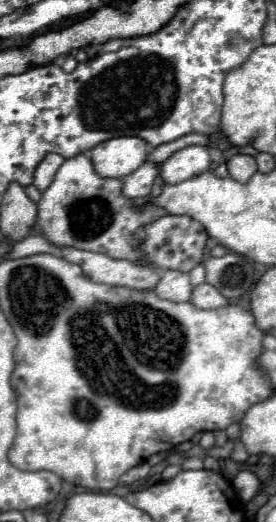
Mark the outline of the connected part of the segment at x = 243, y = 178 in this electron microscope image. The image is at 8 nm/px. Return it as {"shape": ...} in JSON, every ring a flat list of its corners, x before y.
{"shape":[[235,154,227,160,229,176,239,182,247,182,255,172,257,172,257,162,253,156,247,154]]}

